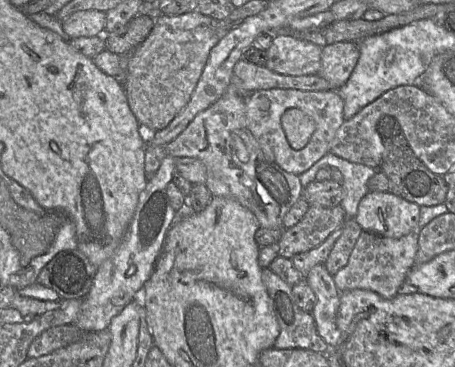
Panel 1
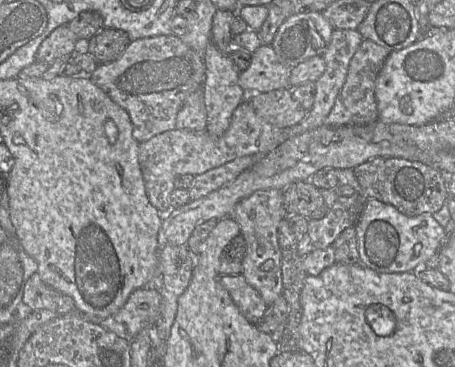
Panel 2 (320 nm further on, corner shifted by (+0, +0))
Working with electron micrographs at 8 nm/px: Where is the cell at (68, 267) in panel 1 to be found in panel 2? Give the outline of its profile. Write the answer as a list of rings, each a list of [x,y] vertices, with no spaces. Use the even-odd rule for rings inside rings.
[[[37,272],[25,284],[23,301],[32,310],[47,309],[59,316],[72,313],[76,309],[70,296],[46,285]]]

